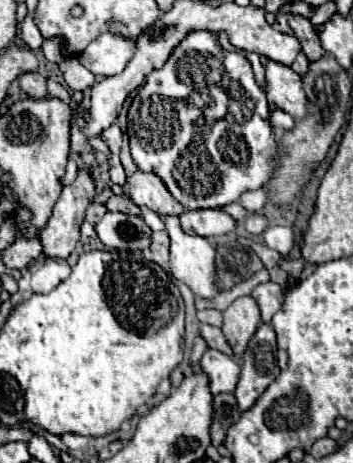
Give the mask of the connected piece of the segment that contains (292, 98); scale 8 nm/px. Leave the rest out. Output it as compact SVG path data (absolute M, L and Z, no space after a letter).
M269 60L265 66L265 94L271 104L291 114L293 118L301 118L307 112L305 92L301 88L301 76L295 74L289 66Z

